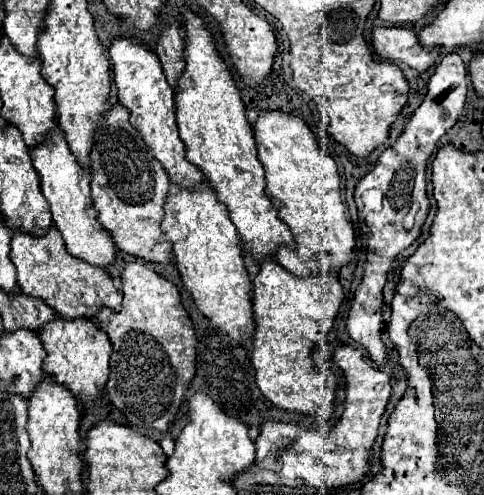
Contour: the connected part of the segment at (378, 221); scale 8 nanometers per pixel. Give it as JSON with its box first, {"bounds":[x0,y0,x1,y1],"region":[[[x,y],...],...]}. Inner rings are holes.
{"bounds":[346,53,466,363],"region":[[[448,53],[436,67],[434,75],[430,77],[428,93],[422,105],[416,109],[416,113],[408,119],[404,133],[390,149],[382,151],[378,165],[364,179],[360,179],[356,187],[358,205],[360,205],[360,195],[366,189],[380,189],[386,197],[384,203],[388,203],[384,205],[384,213],[370,213],[364,219],[368,227],[368,261],[364,267],[364,281],[356,291],[350,317],[346,321],[350,337],[368,349],[368,355],[374,363],[384,363],[388,355],[388,349],[382,343],[382,289],[386,285],[388,271],[394,259],[420,237],[422,225],[430,211],[426,195],[428,157],[434,153],[434,147],[444,137],[444,133],[450,127],[454,127],[462,117],[464,101],[466,101],[466,67],[458,53]],[[406,217],[412,217],[414,221],[412,219],[408,221]]]}

